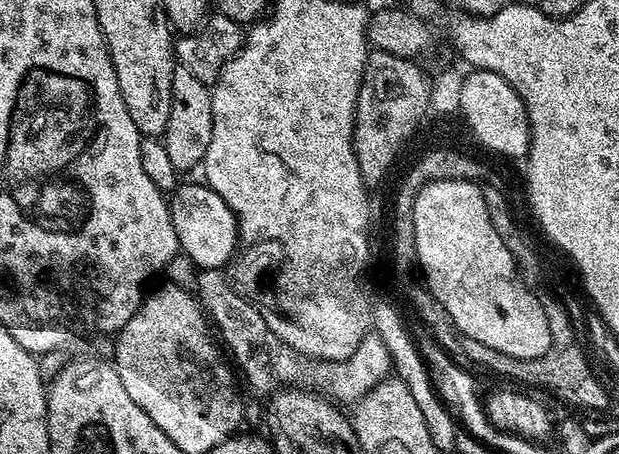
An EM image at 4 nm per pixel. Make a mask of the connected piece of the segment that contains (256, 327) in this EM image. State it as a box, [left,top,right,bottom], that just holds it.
[196,270,393,405]

